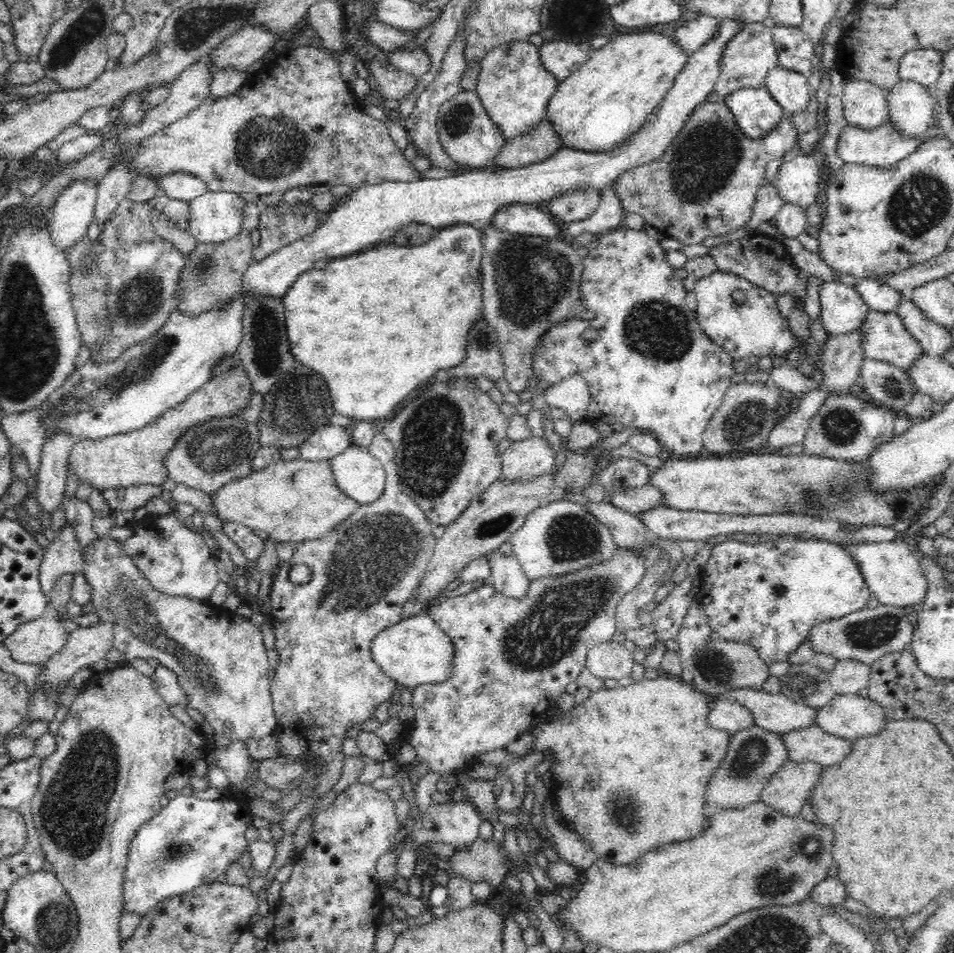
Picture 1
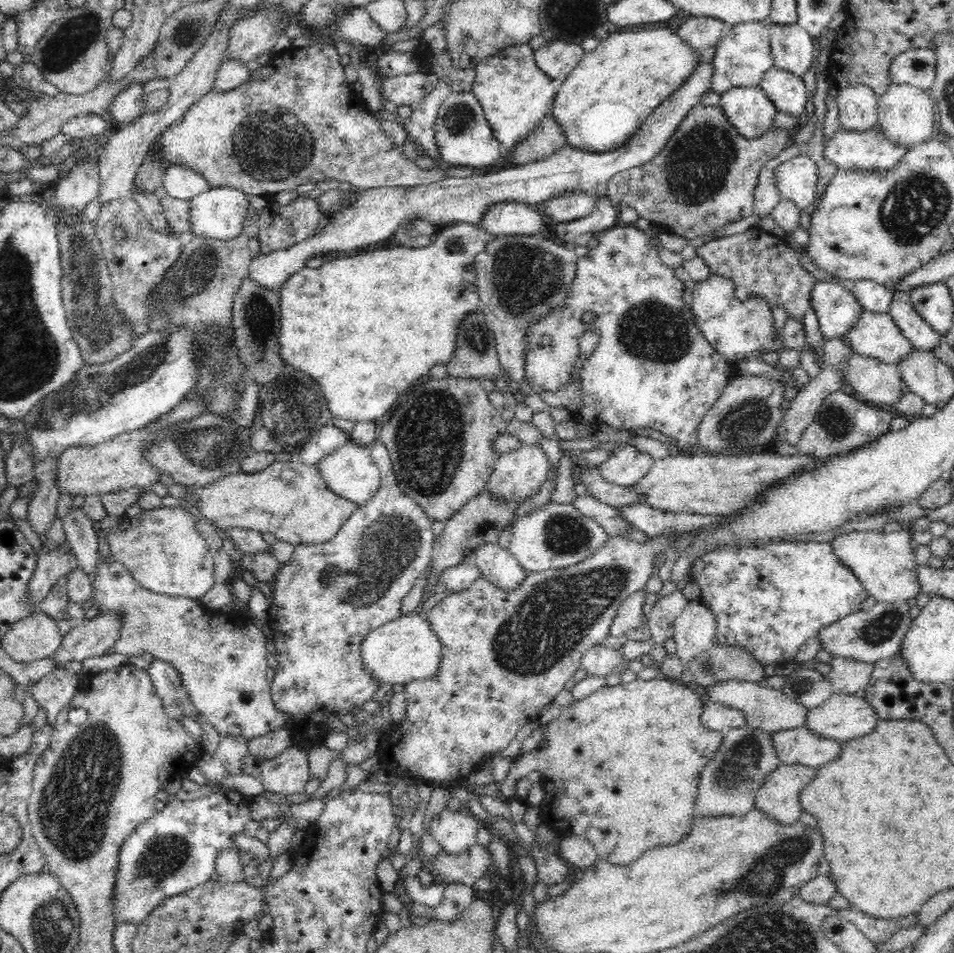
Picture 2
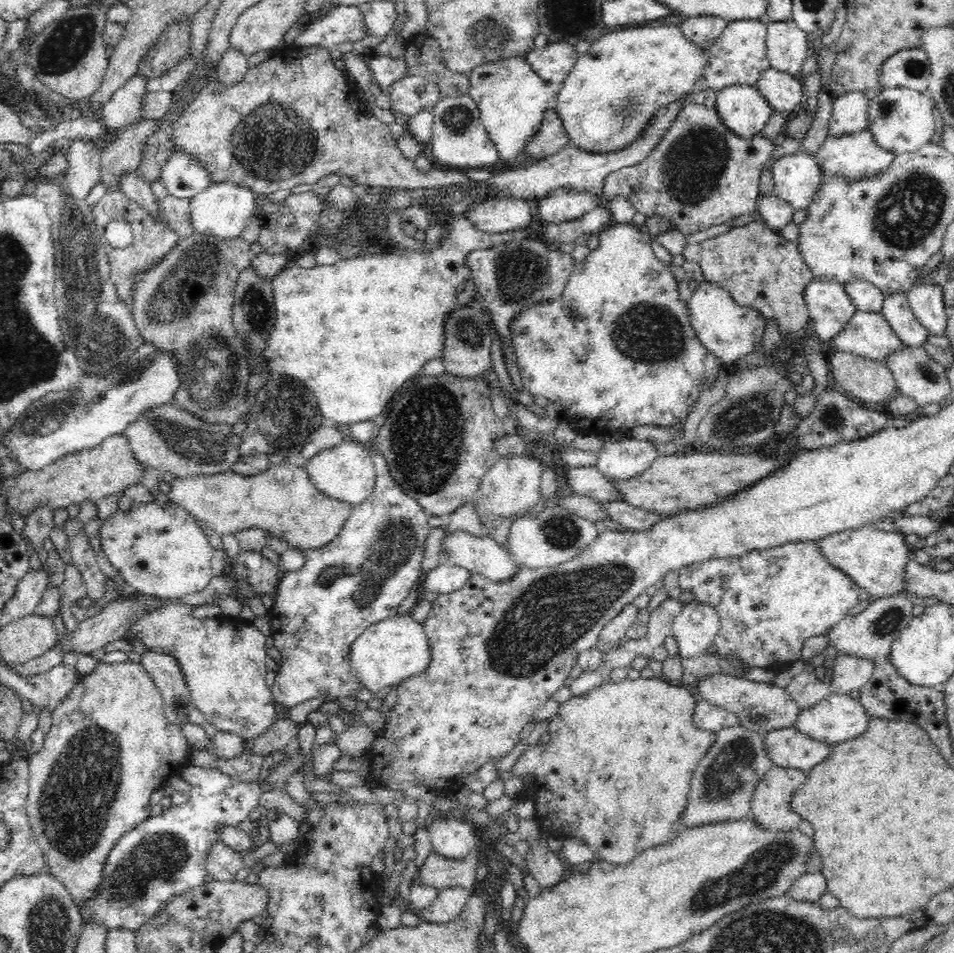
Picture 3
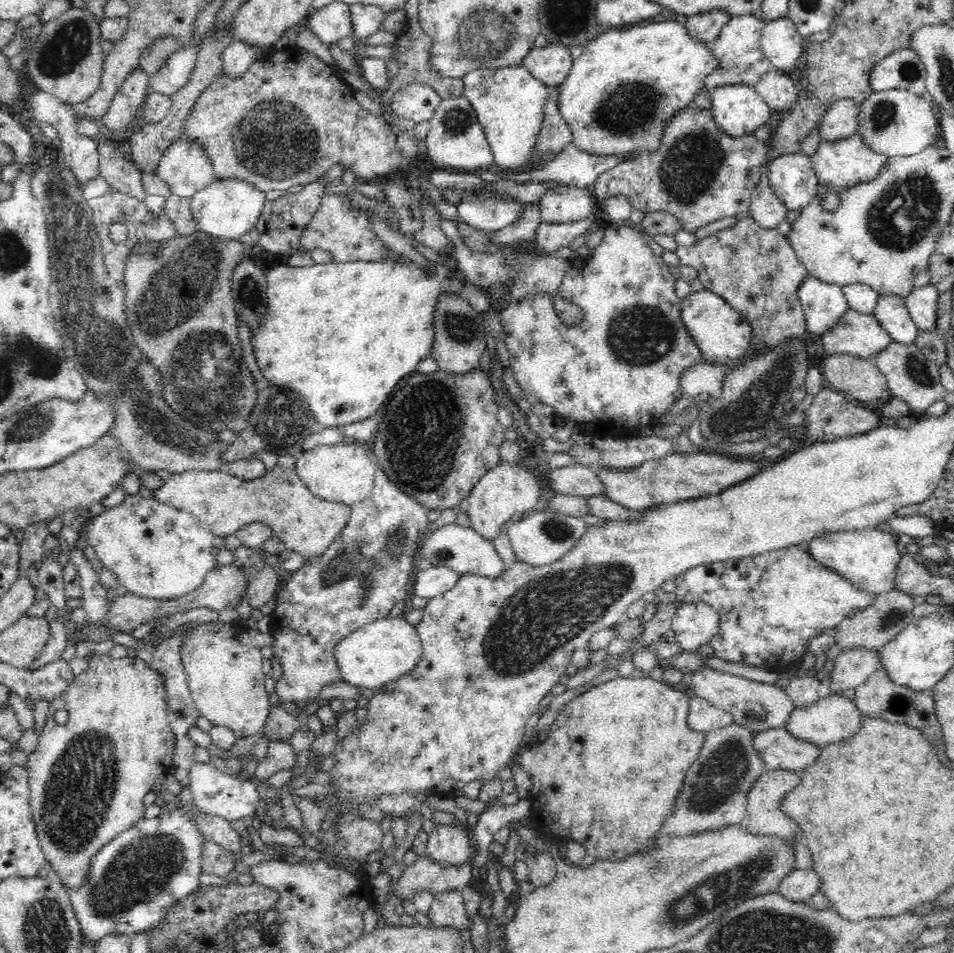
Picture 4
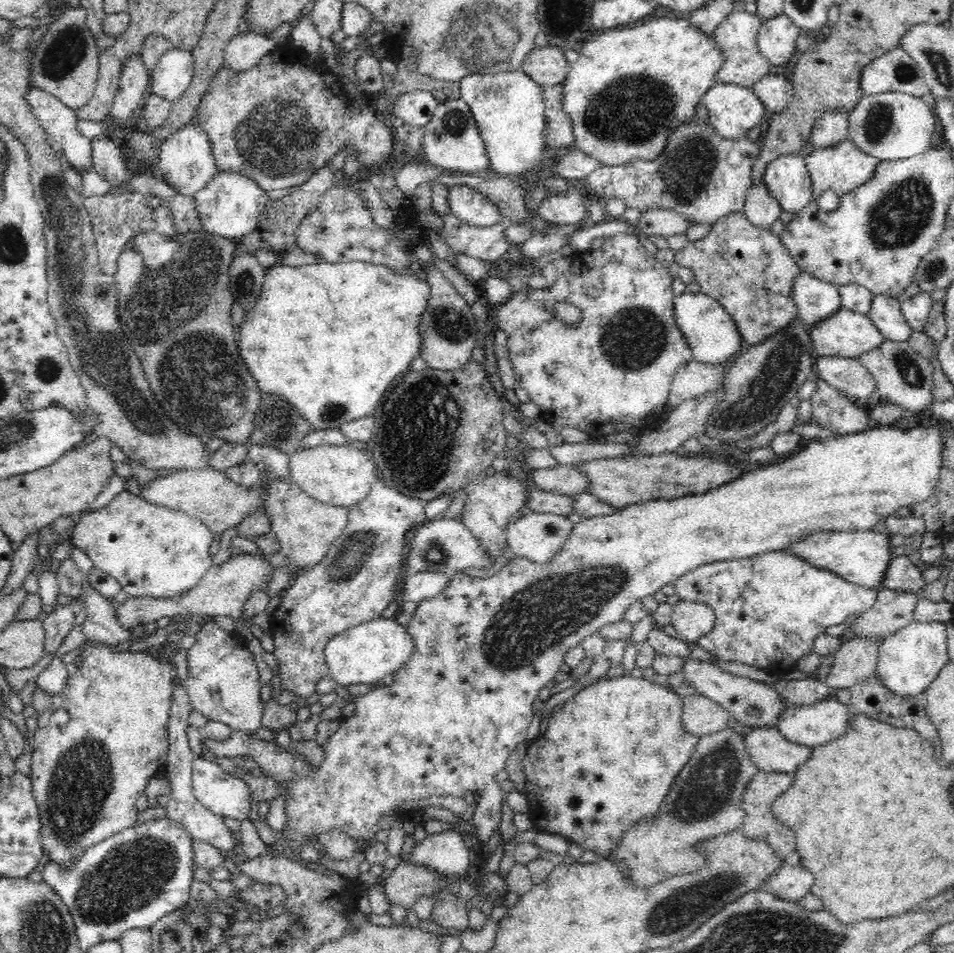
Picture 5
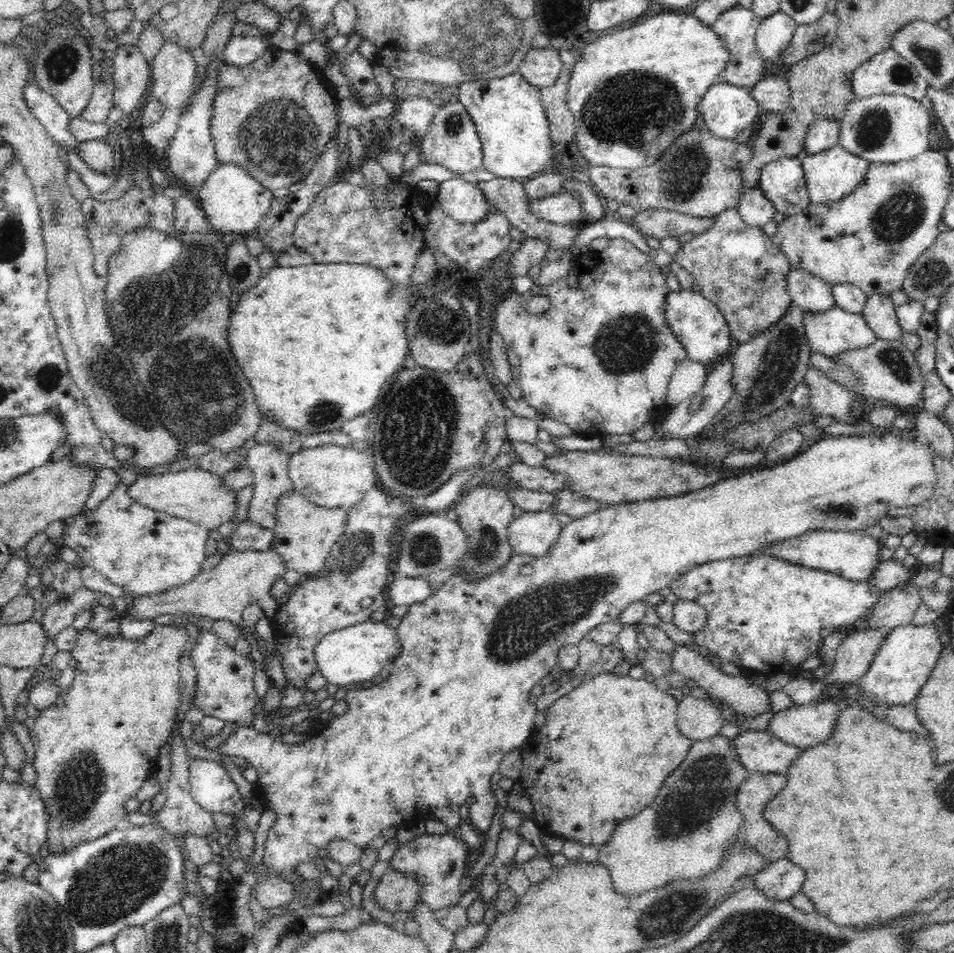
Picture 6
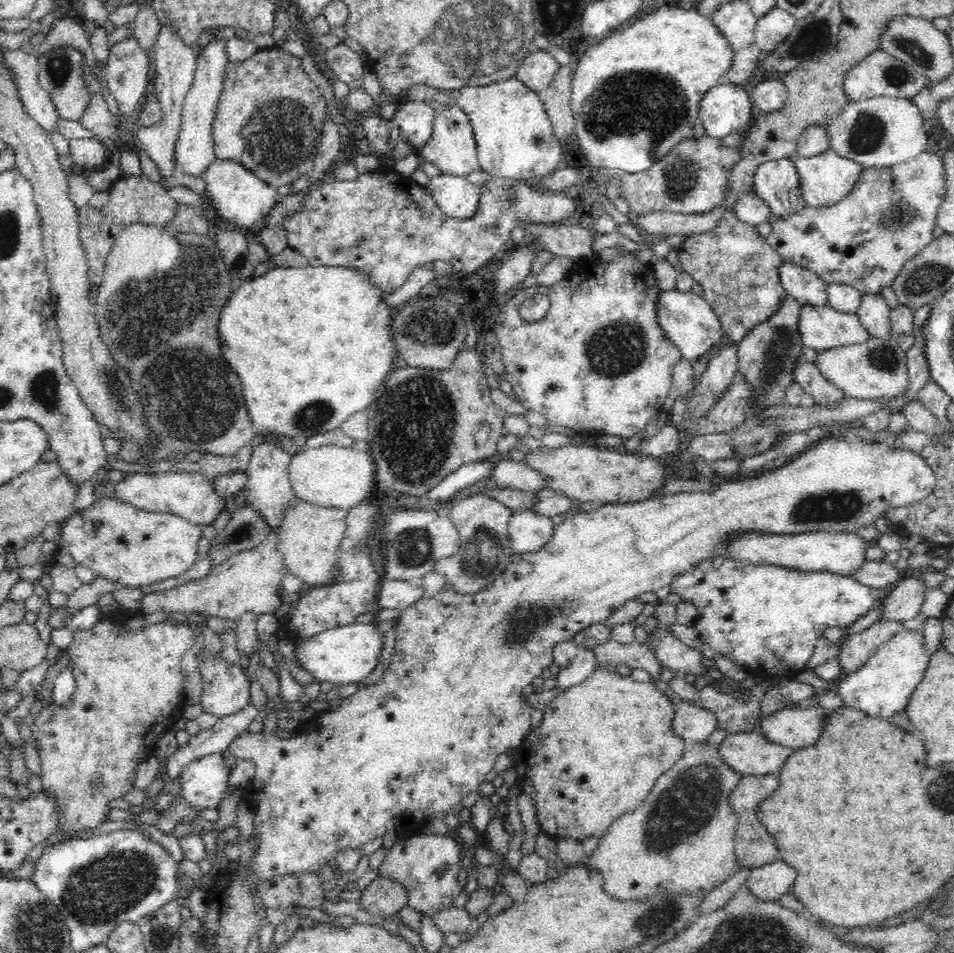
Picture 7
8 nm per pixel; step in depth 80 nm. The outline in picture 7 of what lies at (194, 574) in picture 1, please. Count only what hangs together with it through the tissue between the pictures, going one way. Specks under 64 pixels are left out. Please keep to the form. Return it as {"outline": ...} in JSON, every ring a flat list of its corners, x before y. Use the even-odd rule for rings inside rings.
{"outline":[[107,497,86,509,76,510,61,526,58,540,62,549,67,550,73,556,73,560,82,567,92,569,94,573,120,583,120,586,140,588,167,578,180,576,192,564,199,561,196,548,202,531,198,525,172,513,140,510,117,498]]}

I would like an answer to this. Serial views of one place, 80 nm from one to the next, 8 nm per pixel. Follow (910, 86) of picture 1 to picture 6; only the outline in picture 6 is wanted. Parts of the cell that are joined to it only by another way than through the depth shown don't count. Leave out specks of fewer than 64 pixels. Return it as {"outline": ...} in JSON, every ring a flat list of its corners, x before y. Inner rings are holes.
{"outline":[[898,94,858,97,839,118,841,144,850,154,874,164,896,164,928,151,930,113,919,100]]}

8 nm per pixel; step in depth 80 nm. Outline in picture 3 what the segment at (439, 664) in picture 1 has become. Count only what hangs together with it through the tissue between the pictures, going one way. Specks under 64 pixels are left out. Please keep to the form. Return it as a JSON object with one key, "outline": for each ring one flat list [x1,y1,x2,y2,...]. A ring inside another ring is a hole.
{"outline":[[410,614,371,624,350,645,347,662,351,671,370,692,376,693,385,686,396,686,404,679,423,673,431,661,429,645,424,626,412,619]]}

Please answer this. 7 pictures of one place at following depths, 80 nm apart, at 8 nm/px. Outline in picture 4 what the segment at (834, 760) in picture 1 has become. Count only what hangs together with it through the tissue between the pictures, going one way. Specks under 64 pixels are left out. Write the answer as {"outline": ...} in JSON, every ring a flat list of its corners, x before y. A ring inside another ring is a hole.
{"outline":[[785,727,761,730,753,736,754,750,767,769,804,771,819,757,820,746,792,736]]}

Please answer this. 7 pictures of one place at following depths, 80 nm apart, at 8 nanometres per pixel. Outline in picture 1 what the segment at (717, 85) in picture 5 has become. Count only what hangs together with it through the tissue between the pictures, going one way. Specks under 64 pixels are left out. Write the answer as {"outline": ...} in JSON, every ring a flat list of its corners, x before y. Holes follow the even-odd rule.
{"outline":[[764,86,734,90,722,99,729,106,735,123,750,138,760,138,779,125,783,108]]}

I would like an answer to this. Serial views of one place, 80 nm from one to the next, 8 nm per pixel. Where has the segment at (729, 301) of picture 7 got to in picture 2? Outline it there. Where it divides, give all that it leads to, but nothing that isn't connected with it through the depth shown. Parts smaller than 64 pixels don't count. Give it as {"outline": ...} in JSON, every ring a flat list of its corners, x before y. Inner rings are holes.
{"outline":[[762,226,708,241,698,246,697,256,708,265,711,274,727,278,736,285,736,298,741,302,755,297,764,299,770,309,783,308,788,319,800,322,811,308,816,278,800,265,798,253,783,237,769,233]]}

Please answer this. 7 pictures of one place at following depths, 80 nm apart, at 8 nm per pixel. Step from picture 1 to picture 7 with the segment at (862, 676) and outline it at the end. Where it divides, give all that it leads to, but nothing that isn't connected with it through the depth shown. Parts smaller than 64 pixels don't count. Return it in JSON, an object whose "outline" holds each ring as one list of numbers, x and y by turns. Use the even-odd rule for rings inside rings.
{"outline":[[878,619,870,627,864,629,860,634,852,635,841,647,837,656,841,674,850,674,866,664,885,642,894,638,903,630,901,622]]}

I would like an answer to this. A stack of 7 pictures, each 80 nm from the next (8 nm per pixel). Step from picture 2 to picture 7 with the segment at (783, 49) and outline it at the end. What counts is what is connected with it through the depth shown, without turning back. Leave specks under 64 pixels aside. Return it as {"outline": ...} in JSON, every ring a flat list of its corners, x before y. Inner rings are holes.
{"outline":[[777,6,761,16,756,23,755,41,760,50,773,52,795,27,797,18]]}

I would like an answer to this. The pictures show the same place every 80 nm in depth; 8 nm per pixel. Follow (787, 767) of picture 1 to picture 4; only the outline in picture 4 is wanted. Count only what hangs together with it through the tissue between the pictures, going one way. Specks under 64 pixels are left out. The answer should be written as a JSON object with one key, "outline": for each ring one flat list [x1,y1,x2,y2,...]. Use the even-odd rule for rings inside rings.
{"outline":[[767,769,764,771,754,786,750,789,747,800,747,818,743,823,745,828,754,835,771,835,772,837,778,837,784,842,792,842,796,838,796,832,798,832,798,826,792,822,792,818,788,818,785,812,780,809,780,804,784,800,784,796,792,789,796,789,796,786,800,784,799,772,792,772,781,769]]}

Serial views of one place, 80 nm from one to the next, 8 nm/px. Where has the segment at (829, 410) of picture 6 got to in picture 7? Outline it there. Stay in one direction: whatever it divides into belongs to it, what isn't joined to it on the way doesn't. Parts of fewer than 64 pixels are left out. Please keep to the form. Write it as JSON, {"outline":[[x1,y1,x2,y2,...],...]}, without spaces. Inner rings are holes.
{"outline":[[800,359,796,362,794,372,795,383,814,397,816,405,831,407,848,397,845,396,842,390,828,382,812,362,805,362]]}

